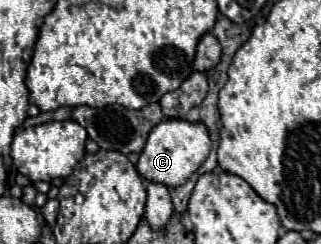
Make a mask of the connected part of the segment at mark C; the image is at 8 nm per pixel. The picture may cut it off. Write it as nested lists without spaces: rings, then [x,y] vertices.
[[[167,119],[155,125],[147,137],[147,143],[139,155],[137,171],[151,183],[161,183],[169,189],[183,185],[207,159],[211,149],[209,133],[203,123],[187,123],[181,119]]]

